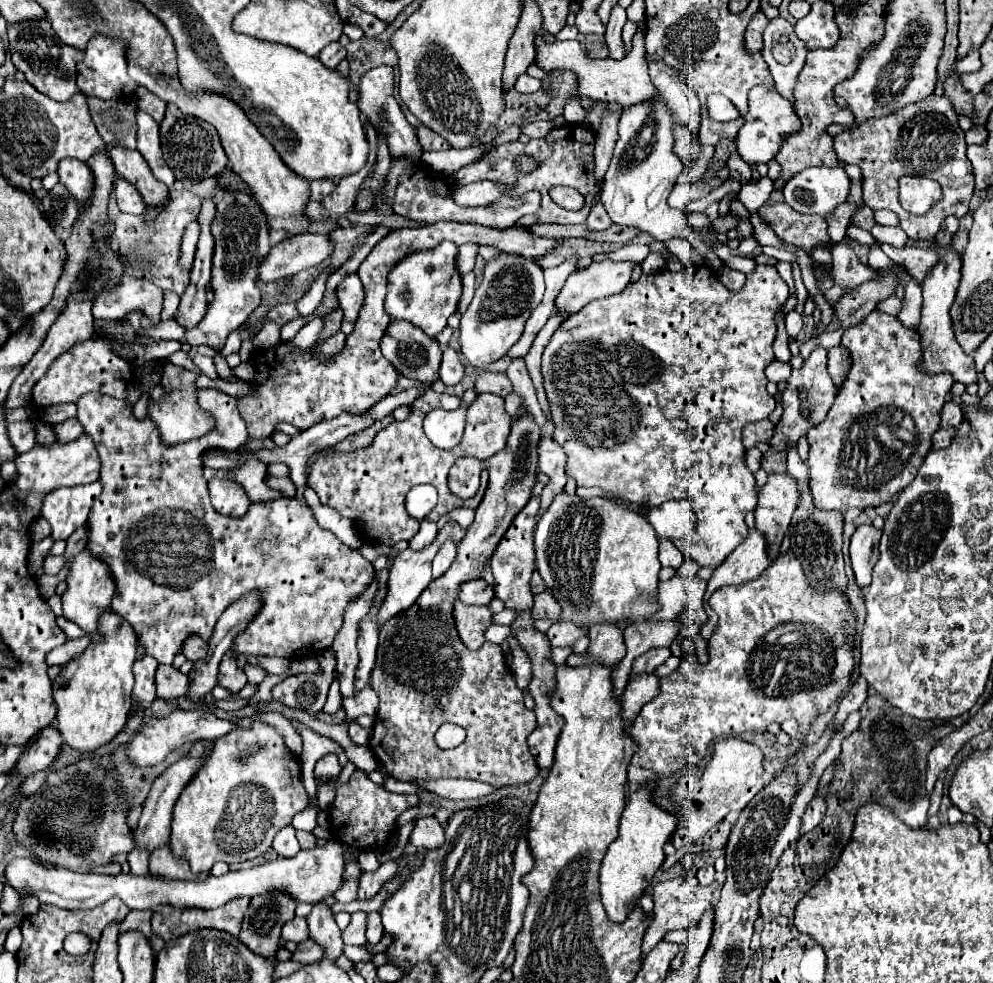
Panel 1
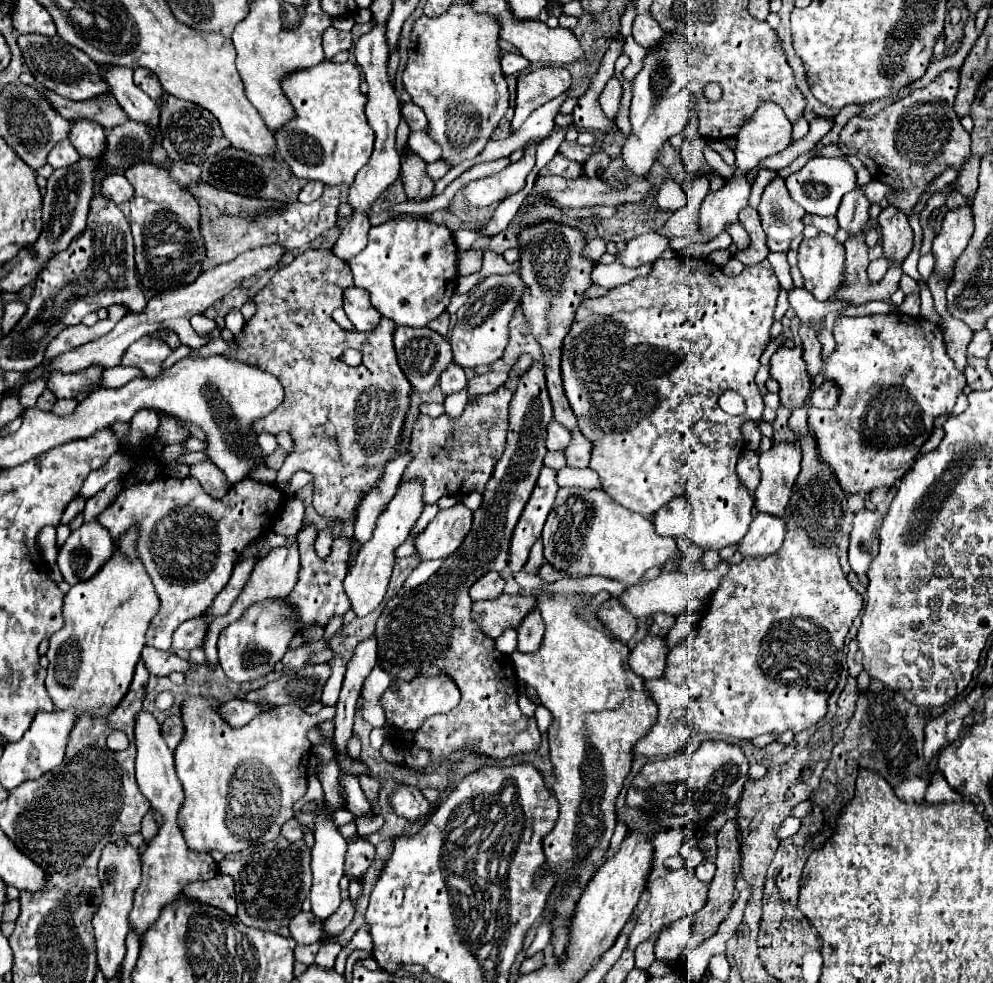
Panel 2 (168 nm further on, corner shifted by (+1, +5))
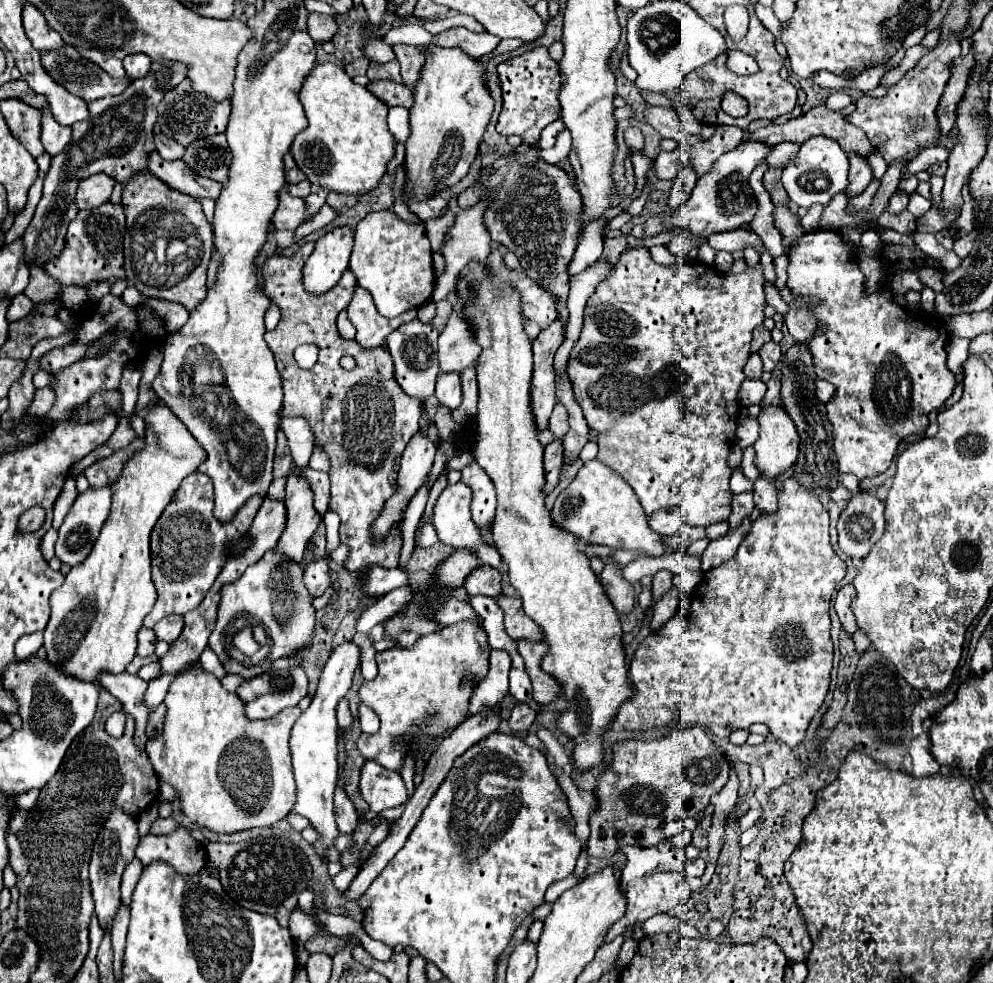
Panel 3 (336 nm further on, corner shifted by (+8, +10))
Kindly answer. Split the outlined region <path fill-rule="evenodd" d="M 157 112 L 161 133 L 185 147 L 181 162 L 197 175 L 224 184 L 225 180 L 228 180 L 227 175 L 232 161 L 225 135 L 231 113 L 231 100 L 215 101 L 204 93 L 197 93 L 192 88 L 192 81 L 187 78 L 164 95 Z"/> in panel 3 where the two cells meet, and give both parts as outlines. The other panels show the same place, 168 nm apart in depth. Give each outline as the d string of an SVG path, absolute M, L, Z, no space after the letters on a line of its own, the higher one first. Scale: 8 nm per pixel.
M187 78L164 95L157 112L157 122L162 129L161 133L178 141L186 148L189 143L197 139L225 133L231 113L231 100L215 101L204 93L197 93L192 88L192 81Z
M225 133L203 137L189 143L181 156L181 162L189 170L220 184L228 180L229 167L232 161Z

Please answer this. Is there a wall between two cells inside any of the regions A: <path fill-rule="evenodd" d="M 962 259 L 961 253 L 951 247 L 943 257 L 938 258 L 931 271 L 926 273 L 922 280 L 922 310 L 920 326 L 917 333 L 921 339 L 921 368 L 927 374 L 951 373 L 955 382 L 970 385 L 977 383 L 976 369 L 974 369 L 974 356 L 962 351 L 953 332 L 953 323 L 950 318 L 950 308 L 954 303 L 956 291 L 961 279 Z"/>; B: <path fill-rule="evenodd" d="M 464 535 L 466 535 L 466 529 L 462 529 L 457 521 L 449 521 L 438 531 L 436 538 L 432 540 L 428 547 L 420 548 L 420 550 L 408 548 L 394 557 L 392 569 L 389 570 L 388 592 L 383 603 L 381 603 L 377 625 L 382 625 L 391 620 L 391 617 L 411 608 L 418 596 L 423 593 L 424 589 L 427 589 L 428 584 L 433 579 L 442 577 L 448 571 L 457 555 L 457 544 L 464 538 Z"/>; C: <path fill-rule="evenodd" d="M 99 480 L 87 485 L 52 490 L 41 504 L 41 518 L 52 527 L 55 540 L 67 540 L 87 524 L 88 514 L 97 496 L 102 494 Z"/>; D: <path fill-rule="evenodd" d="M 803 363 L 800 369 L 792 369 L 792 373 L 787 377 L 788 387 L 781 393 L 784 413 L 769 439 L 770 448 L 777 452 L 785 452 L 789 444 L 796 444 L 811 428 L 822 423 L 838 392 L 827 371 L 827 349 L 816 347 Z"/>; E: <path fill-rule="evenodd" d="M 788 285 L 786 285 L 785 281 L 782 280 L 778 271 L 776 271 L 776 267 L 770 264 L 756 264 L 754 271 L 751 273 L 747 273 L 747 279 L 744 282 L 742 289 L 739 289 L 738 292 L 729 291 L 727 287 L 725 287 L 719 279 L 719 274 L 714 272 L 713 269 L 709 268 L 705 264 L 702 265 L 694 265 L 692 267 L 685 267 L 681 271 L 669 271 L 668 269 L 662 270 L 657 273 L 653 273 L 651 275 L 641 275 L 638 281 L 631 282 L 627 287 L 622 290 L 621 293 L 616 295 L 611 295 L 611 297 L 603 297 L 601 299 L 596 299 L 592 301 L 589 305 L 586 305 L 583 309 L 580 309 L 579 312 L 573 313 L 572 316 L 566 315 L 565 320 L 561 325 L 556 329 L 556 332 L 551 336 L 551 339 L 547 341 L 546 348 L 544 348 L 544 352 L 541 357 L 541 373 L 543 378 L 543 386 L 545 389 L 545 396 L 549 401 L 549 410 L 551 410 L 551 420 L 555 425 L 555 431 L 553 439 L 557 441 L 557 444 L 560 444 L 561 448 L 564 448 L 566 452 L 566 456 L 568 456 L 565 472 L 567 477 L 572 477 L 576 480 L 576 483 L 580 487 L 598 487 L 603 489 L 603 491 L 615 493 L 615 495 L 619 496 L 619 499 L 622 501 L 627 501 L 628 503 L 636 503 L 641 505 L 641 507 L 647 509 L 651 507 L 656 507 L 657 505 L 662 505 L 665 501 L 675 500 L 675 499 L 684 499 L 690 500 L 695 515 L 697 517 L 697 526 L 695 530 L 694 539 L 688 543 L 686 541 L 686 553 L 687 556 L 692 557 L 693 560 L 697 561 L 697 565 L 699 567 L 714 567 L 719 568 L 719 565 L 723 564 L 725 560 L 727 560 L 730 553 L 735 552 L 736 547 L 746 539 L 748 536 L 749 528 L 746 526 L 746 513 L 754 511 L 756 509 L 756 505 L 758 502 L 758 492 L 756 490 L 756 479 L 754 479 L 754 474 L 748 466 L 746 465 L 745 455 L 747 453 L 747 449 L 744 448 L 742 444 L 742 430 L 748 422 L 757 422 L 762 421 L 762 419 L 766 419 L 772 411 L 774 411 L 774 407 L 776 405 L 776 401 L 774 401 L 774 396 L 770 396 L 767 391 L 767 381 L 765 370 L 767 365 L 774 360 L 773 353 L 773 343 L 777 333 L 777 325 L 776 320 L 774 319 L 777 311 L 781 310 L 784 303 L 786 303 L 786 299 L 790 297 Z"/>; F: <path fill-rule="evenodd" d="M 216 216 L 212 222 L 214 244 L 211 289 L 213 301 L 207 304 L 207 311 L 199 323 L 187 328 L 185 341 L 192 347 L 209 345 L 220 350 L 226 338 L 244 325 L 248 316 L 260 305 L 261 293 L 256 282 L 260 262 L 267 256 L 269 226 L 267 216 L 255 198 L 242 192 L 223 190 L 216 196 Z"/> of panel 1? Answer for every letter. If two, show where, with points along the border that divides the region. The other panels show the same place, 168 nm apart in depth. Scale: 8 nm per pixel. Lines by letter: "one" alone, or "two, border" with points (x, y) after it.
A: one
B: two, border (456, 544), (447, 540), (433, 557), (430, 565), (432, 579)
C: one
D: one
E: one
F: one

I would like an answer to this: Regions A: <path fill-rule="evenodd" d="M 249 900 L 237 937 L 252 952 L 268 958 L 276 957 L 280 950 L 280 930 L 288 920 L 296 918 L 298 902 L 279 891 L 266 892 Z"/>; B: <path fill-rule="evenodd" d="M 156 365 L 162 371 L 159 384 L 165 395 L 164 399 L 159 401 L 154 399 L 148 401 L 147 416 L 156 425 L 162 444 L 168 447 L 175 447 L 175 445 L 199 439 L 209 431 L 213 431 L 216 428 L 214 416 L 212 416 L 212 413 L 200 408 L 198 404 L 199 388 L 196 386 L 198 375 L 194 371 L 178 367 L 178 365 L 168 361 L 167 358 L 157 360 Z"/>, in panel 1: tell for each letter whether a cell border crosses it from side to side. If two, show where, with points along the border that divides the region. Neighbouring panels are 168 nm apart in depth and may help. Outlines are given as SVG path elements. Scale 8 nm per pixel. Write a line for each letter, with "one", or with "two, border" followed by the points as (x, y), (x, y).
A: one
B: one

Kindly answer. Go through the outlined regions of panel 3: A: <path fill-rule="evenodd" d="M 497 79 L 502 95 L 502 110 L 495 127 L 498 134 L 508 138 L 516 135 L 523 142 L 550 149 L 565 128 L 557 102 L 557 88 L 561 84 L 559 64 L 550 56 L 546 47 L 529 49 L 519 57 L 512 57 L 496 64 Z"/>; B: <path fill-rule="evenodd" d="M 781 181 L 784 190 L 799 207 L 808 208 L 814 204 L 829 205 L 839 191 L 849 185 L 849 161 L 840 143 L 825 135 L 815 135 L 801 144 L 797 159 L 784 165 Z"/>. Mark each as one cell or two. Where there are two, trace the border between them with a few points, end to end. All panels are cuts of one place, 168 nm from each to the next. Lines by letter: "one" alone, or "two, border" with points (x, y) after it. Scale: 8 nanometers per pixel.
A: two, border (560, 118), (552, 120), (539, 133), (537, 144)
B: one

